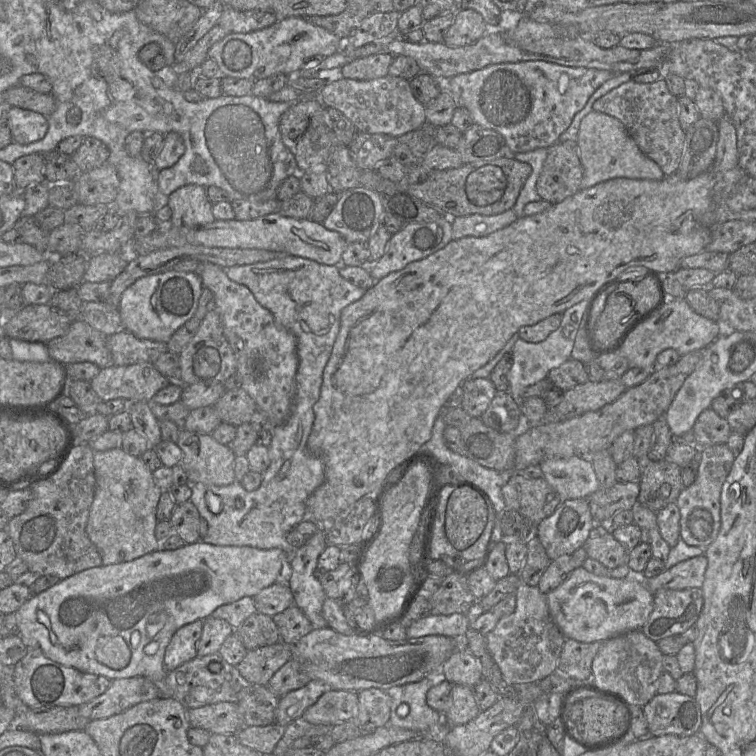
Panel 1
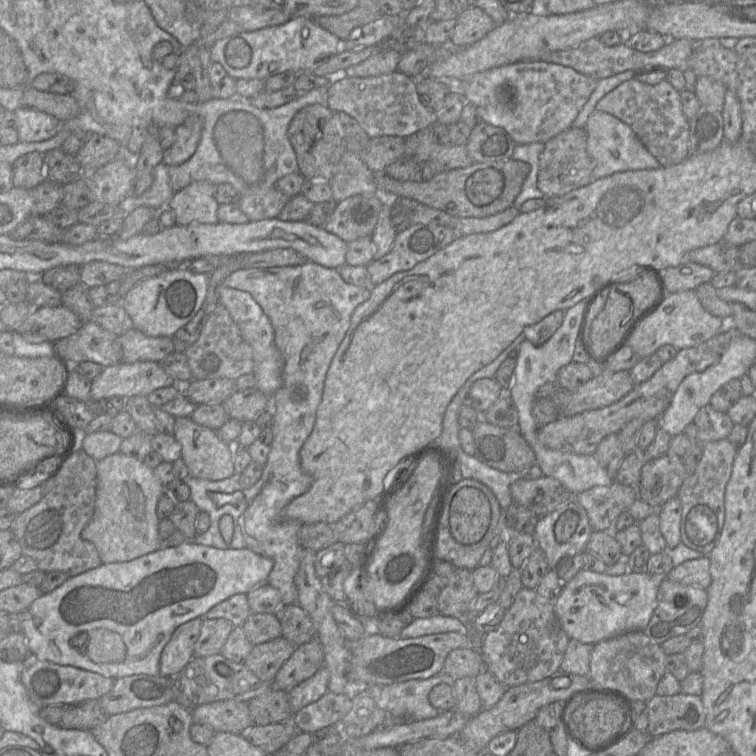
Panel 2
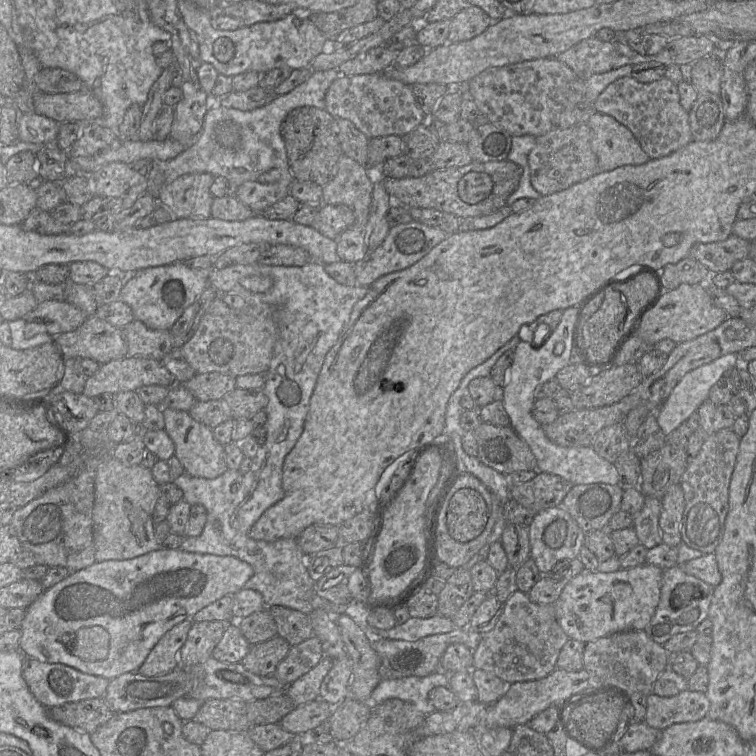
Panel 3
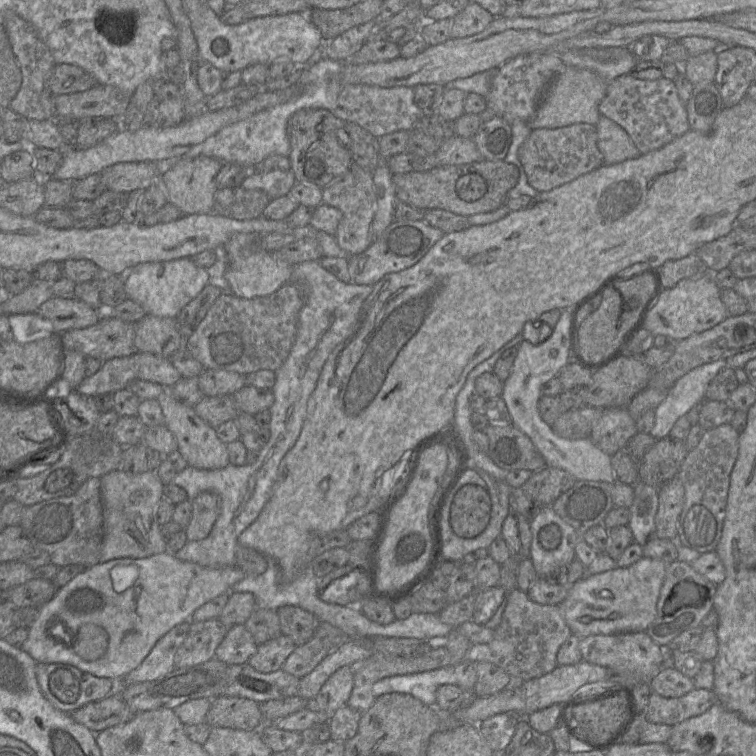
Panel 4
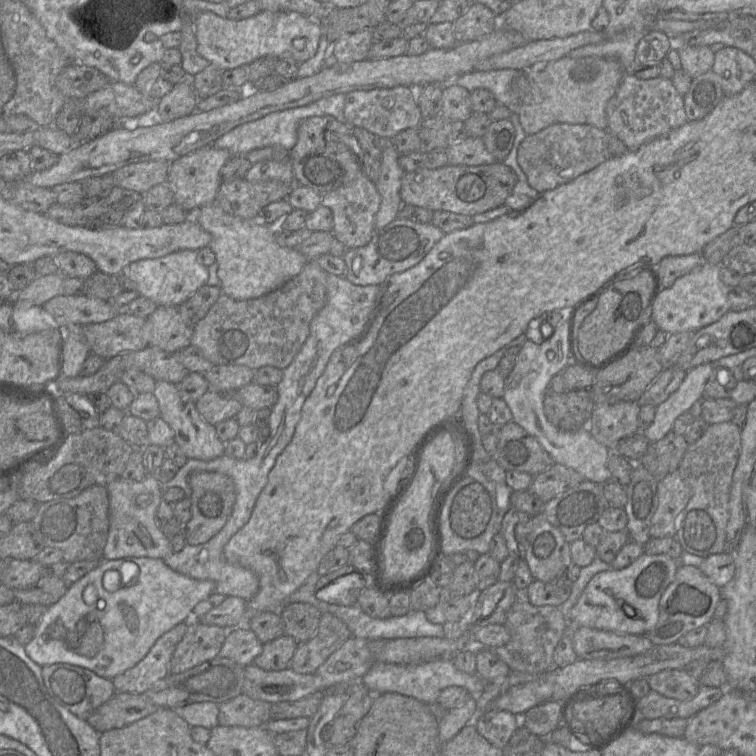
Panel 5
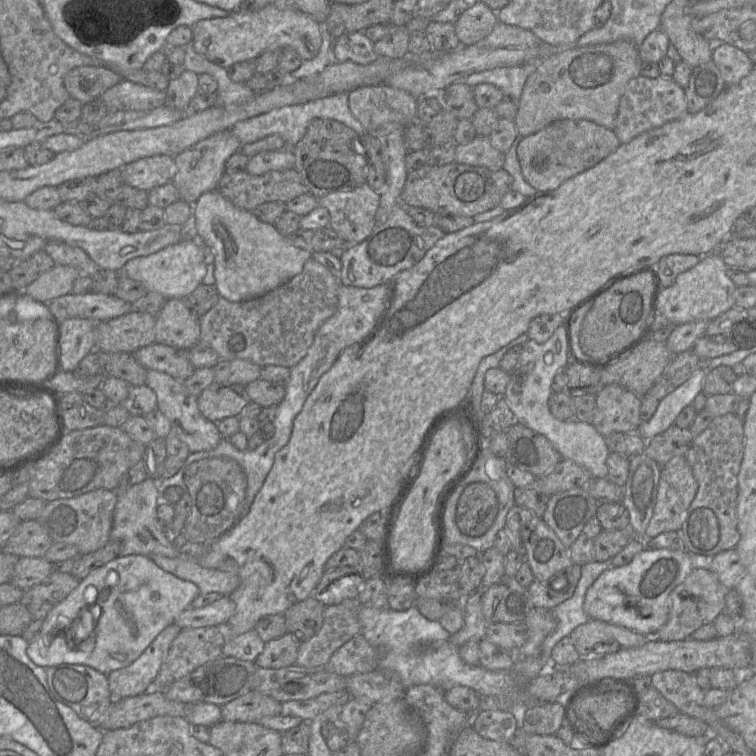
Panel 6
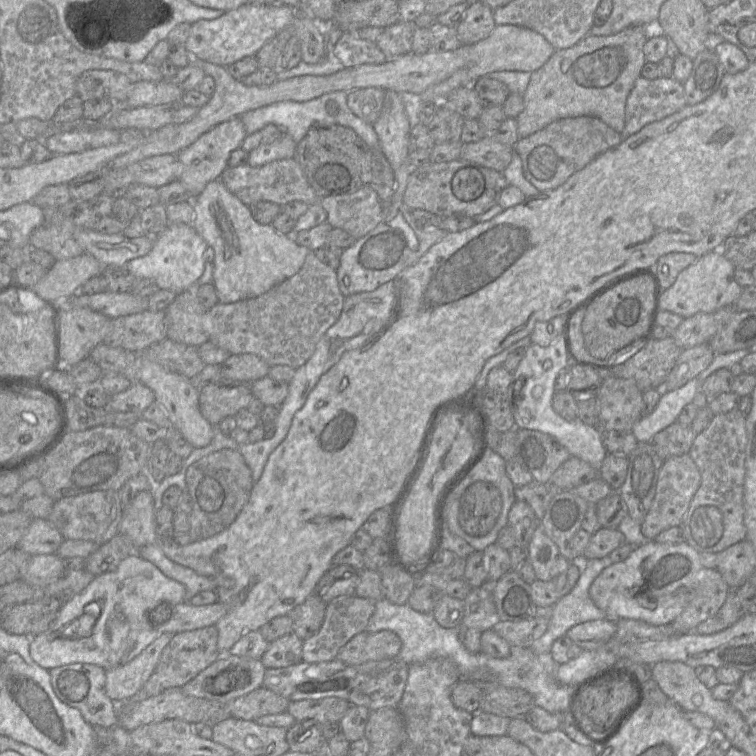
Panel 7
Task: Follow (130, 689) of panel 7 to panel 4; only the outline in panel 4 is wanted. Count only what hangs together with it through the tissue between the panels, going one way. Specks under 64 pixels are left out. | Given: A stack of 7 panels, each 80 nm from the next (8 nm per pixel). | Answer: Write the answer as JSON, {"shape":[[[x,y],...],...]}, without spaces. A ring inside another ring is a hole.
{"shape":[[[186,620],[178,624],[161,637],[142,663],[128,673],[123,681],[125,683],[152,681],[175,669],[174,656],[186,639],[191,622]]]}

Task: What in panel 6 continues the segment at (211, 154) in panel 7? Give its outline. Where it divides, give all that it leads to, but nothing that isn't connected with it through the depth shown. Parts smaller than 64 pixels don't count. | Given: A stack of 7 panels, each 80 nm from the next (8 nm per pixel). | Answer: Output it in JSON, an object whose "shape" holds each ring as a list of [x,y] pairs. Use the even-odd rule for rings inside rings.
{"shape":[[[221,131],[198,142],[174,157],[174,173],[171,183],[176,187],[180,200],[194,205],[205,192],[217,189],[225,173],[227,159],[241,149],[238,138],[230,131]]]}

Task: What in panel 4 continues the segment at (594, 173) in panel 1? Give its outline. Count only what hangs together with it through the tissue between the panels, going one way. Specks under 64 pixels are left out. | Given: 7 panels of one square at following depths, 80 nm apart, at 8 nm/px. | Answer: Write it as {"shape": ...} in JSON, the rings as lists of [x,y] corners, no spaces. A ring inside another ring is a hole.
{"shape":[[[601,115],[595,126],[603,164],[615,164],[641,155],[627,132],[614,121]]]}

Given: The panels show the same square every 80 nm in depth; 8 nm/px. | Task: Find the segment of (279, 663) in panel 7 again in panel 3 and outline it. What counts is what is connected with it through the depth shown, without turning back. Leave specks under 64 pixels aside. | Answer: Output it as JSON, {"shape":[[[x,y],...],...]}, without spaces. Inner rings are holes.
{"shape":[[[277,635],[268,641],[251,645],[248,654],[240,663],[256,675],[273,675],[290,648],[288,641]]]}

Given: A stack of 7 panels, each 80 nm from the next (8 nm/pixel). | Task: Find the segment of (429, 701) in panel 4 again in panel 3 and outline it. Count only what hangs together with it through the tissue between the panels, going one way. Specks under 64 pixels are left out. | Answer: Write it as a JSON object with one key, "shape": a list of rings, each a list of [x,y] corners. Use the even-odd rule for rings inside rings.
{"shape":[[[441,669],[427,676],[409,676],[395,679],[382,679],[371,694],[371,704],[398,698],[413,703],[425,715],[433,713],[434,705],[429,692],[437,686],[449,687],[449,674]]]}

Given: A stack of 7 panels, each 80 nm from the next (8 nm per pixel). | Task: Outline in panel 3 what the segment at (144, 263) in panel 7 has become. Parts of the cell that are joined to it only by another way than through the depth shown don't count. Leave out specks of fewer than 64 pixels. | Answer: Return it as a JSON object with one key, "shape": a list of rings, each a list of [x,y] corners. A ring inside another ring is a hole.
{"shape":[[[186,262],[145,268],[125,277],[120,300],[132,309],[134,319],[147,327],[170,330],[186,308],[197,301],[209,285],[209,271],[193,269]]]}

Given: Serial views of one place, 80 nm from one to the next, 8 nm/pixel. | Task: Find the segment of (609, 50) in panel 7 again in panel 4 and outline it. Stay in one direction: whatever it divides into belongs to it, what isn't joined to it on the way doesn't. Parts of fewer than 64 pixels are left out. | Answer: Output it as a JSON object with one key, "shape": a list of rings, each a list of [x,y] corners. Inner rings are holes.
{"shape":[[[566,67],[549,85],[534,117],[527,122],[531,130],[560,128],[577,123],[596,125],[601,116],[599,104],[606,95],[608,84],[595,72]]]}

